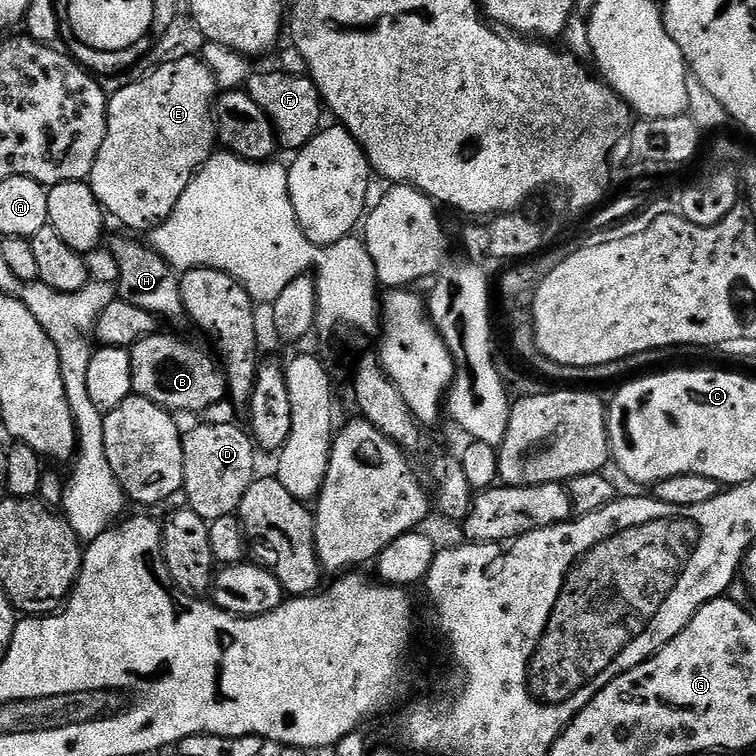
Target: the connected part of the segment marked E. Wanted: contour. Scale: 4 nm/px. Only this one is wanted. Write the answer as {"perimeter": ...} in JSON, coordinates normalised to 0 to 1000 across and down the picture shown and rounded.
{"perimeter":[[[247,74],[216,85],[198,99],[146,127],[140,183],[135,183],[135,198],[130,198],[130,209],[124,209],[119,242],[122,255],[147,290],[149,286],[156,295],[180,307],[194,308],[208,302],[228,282],[230,272],[235,272],[235,262],[241,262],[246,246],[251,246],[265,221],[287,194],[283,157],[287,126],[286,110],[269,79]]]}

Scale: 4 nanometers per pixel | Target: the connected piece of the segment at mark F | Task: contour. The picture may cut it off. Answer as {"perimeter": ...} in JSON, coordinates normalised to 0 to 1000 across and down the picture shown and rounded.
{"perimeter":[[[361,93],[361,95],[335,94],[329,99],[325,119],[331,124],[331,130],[336,130],[336,135],[341,135],[341,140],[347,140],[352,156],[357,156],[372,197],[396,198],[405,193],[426,169],[423,122],[407,101],[385,101],[369,93]]]}

